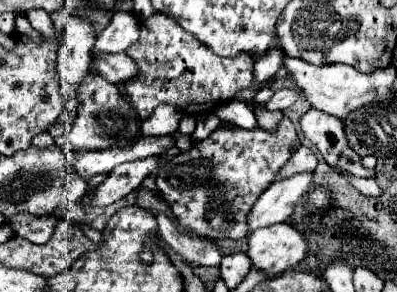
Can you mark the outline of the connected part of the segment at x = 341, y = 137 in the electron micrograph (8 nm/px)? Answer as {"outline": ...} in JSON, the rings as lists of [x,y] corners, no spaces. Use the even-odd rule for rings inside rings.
{"outline":[[[310,109],[308,113],[302,115],[300,129],[304,137],[316,145],[316,149],[322,153],[322,157],[330,167],[342,167],[356,177],[366,177],[366,179],[376,177],[376,171],[364,169],[360,163],[360,155],[356,155],[356,151],[350,149],[340,119]]]}

